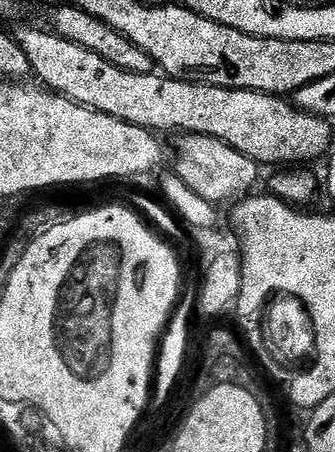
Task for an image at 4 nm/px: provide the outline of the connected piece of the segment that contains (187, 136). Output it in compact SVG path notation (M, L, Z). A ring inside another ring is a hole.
M185 133L176 136L174 140L175 153L179 156L174 168L181 174L186 186L203 200L214 203L231 200L234 202L250 194L254 190L251 188L259 181L261 166L253 159L249 159L249 155L241 155L241 151L229 147L221 139L213 139L200 133Z

